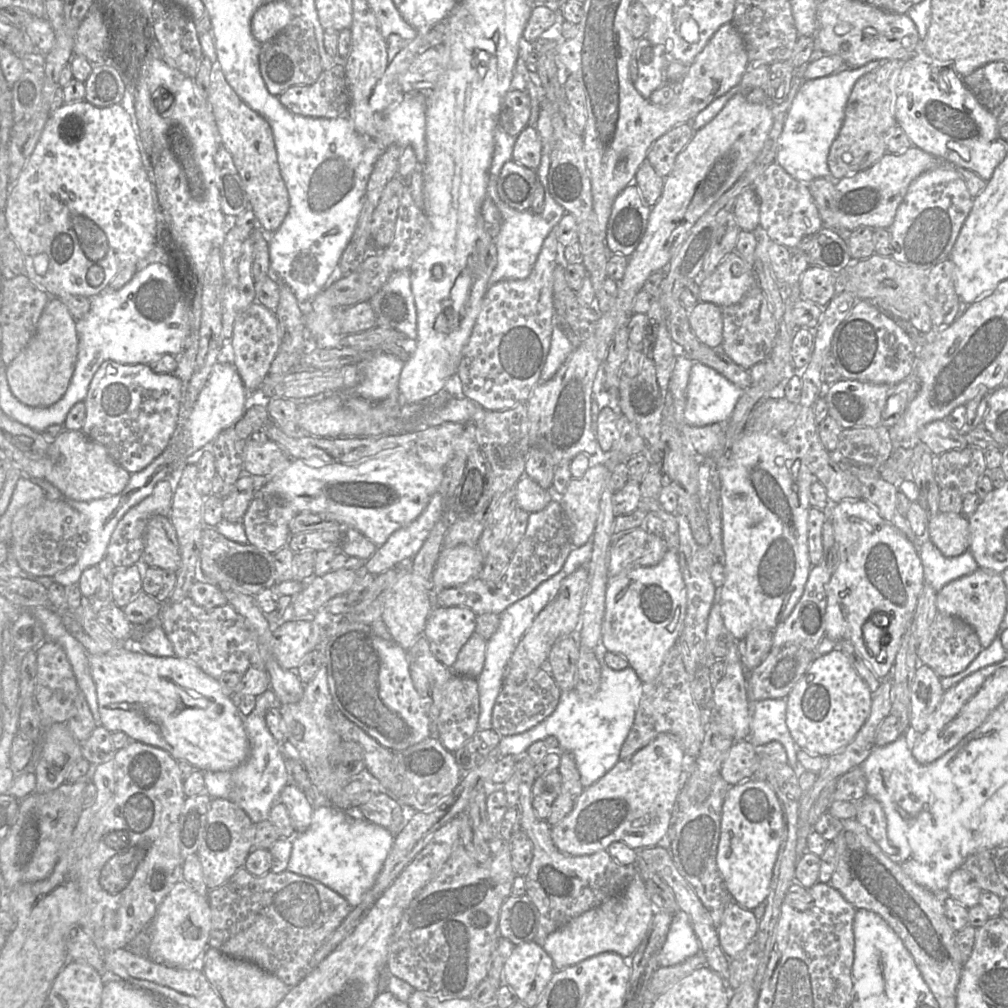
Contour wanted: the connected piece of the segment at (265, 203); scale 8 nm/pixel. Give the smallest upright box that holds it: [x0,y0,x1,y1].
[207,61,289,234]

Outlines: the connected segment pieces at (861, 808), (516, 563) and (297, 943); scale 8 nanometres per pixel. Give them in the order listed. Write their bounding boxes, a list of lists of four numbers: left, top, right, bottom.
[[850,795,898,859],[436,497,573,615],[208,867,353,987]]

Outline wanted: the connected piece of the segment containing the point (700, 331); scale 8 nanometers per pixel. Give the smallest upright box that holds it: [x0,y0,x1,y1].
[688,301,723,347]

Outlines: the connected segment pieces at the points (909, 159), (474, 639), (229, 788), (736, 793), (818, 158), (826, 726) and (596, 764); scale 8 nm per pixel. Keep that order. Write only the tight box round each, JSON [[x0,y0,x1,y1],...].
[[832,145,943,231],[450,631,487,678],[203,688,290,824],[716,779,783,910],[776,61,883,184],[786,648,872,757],[497,640,643,788]]

